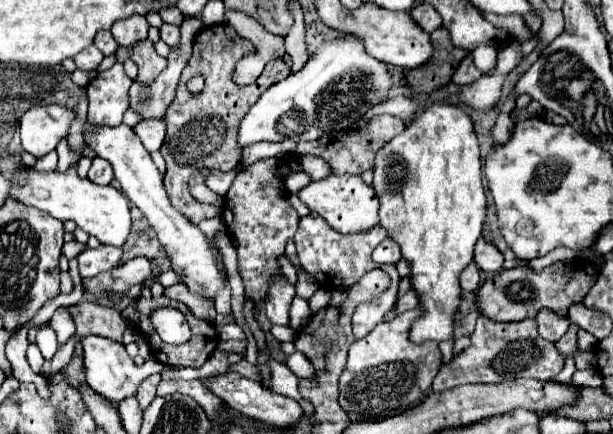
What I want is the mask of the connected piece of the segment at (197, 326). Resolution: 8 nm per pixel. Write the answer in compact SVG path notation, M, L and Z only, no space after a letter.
M134 299L130 301L130 305L134 305L138 311L140 311L140 319L136 323L136 329L142 331L146 337L148 337L148 343L150 343L150 351L152 355L162 361L164 365L182 365L182 367L202 367L204 361L210 357L210 353L216 349L216 343L218 343L218 335L214 331L214 325L208 323L208 321L202 321L202 319L196 319L192 313L186 311L186 307L182 309L186 313L186 319L192 327L192 339L184 345L168 345L164 343L156 331L152 329L150 321L148 321L148 313L152 309L152 299Z

